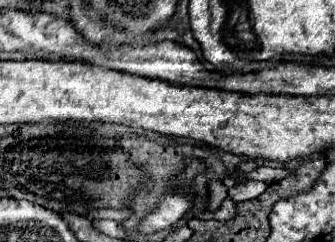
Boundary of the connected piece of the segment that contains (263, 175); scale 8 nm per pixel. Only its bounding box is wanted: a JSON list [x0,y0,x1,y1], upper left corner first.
[247,167,291,185]

